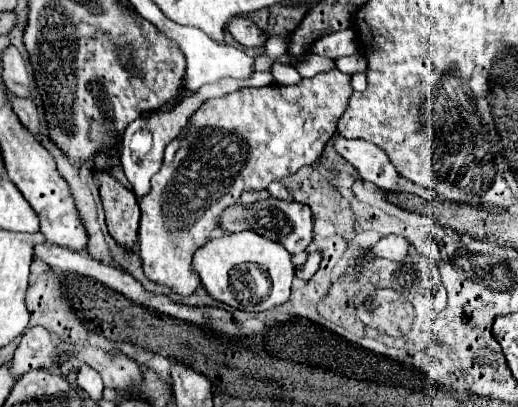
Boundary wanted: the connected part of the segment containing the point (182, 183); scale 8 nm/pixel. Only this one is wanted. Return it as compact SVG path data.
M333 68L313 78L305 78L295 86L271 84L263 88L241 88L223 98L207 100L195 118L191 118L183 136L165 148L163 166L151 178L151 192L139 200L139 256L145 276L155 284L169 286L181 296L195 294L201 288L201 282L191 272L191 260L197 248L211 238L223 208L237 204L241 192L247 188L267 188L273 180L281 180L303 166L311 166L321 156L327 140L337 132L337 122L347 108L351 92L351 76Z

